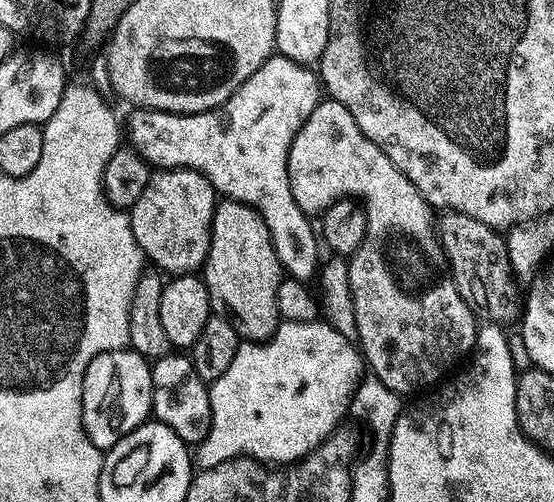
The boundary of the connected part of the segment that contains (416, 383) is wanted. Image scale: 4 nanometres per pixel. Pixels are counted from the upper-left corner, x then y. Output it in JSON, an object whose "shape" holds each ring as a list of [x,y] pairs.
{"shape":[[[330,98],[324,99],[319,103],[309,114],[309,118],[299,127],[299,131],[296,132],[291,143],[291,149],[289,150],[287,169],[289,170],[289,186],[293,190],[293,198],[297,202],[297,206],[301,206],[303,212],[308,214],[314,214],[314,212],[316,212],[316,214],[322,214],[327,211],[329,206],[333,206],[333,202],[346,200],[348,198],[362,198],[365,201],[365,207],[367,209],[367,233],[365,234],[361,247],[350,257],[348,263],[348,282],[351,285],[350,296],[352,298],[352,306],[355,308],[356,334],[358,336],[357,344],[361,349],[361,355],[366,367],[370,369],[370,371],[371,368],[375,371],[376,378],[387,387],[384,389],[391,394],[415,392],[418,388],[429,387],[430,384],[436,383],[435,385],[438,385],[440,381],[444,379],[442,376],[445,375],[467,351],[472,351],[472,349],[475,348],[477,323],[475,324],[475,316],[471,313],[472,309],[464,305],[461,294],[459,293],[459,288],[455,284],[455,277],[449,271],[443,246],[437,237],[437,220],[433,215],[433,209],[431,205],[428,204],[427,199],[419,193],[417,186],[413,186],[413,182],[409,182],[409,178],[405,178],[405,174],[401,174],[401,170],[397,170],[397,166],[393,166],[393,162],[389,162],[389,158],[377,145],[369,138],[365,138],[365,134],[357,126],[353,114],[349,114],[349,110],[345,110],[345,106],[341,106],[341,102]]]}

